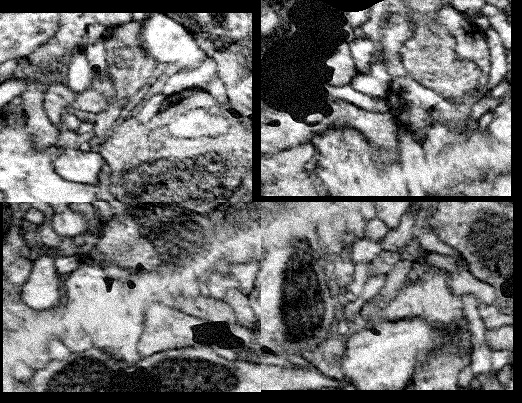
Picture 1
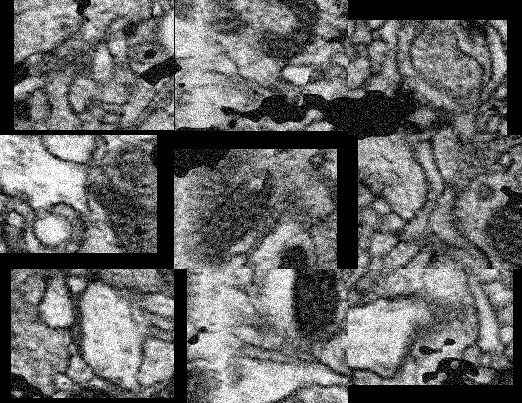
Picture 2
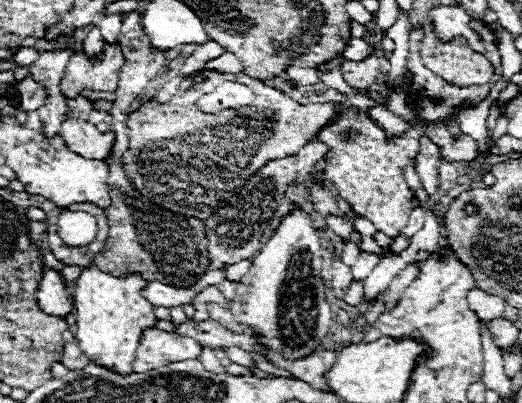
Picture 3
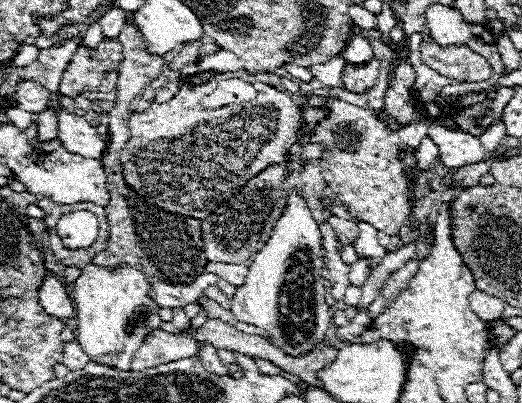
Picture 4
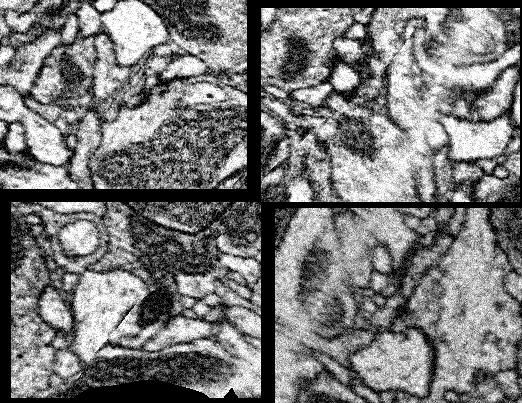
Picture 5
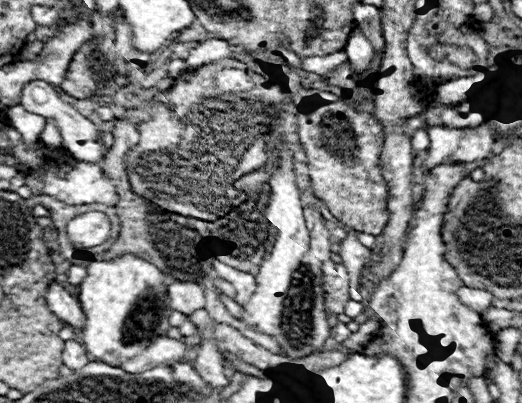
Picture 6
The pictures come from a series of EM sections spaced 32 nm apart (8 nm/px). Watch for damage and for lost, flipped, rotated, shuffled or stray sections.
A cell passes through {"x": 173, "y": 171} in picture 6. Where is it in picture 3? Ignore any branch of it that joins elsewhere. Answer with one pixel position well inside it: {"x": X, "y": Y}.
{"x": 191, "y": 161}

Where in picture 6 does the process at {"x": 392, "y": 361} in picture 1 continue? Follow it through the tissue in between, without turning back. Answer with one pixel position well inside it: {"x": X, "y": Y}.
{"x": 366, "y": 383}

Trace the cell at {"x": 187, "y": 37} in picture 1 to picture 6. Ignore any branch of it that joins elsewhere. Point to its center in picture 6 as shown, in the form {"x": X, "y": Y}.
{"x": 155, "y": 9}

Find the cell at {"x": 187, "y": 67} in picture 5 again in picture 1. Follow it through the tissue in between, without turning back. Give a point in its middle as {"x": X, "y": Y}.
{"x": 217, "y": 89}

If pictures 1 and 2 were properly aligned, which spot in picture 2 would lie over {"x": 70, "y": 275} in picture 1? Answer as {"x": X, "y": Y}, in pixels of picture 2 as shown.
{"x": 83, "y": 294}

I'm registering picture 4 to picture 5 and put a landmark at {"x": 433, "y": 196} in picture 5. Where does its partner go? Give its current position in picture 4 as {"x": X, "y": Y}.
{"x": 419, "y": 208}

